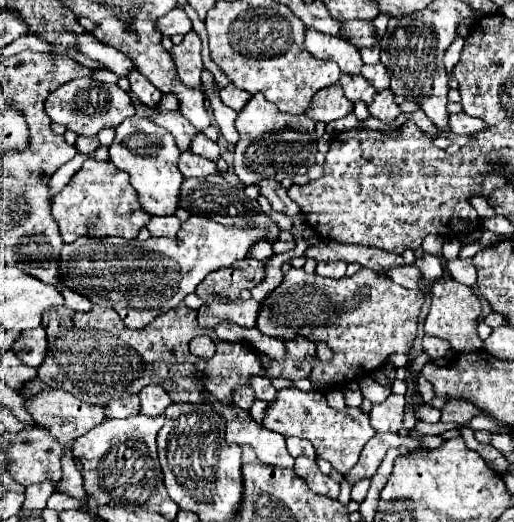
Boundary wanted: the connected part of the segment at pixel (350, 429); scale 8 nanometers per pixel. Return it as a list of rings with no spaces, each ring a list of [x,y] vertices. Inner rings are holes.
[[[283,388],[277,392],[277,398],[269,402],[265,410],[263,426],[283,436],[297,436],[309,440],[315,446],[317,458],[331,462],[333,468],[341,474],[347,474],[357,464],[363,446],[375,436],[375,430],[369,424],[369,414],[361,412],[359,408],[345,408],[337,412],[327,404],[323,392],[303,392],[297,388]]]

